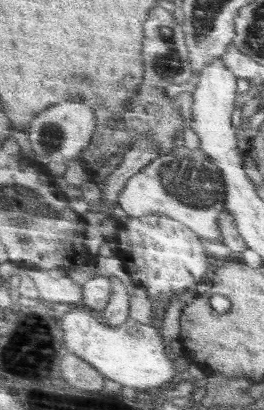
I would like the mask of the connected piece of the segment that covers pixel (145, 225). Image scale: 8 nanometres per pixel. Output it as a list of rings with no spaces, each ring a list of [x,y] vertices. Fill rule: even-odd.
[[[162,213],[130,216],[127,222],[119,223],[116,235],[119,249],[128,252],[134,262],[130,262],[130,266],[135,268],[131,271],[126,269],[126,272],[137,287],[148,292],[148,296],[162,310],[164,302],[170,302],[172,298],[207,282],[208,268],[215,262],[212,256],[208,256],[203,237],[186,224]]]

